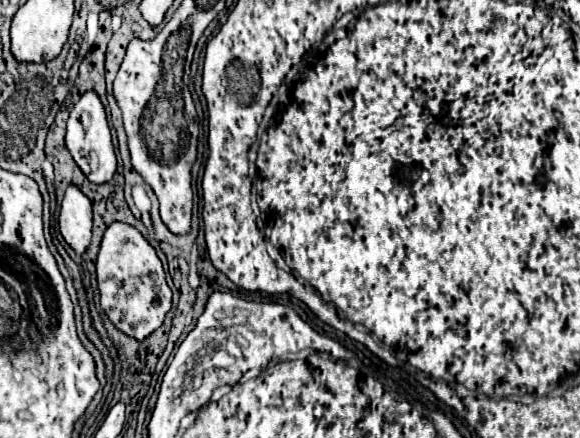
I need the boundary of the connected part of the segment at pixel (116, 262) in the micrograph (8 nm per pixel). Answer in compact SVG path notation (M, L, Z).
M113 222L101 240L97 256L97 282L101 290L101 306L109 320L125 334L143 340L153 334L171 308L171 290L155 248L143 234L125 222Z

